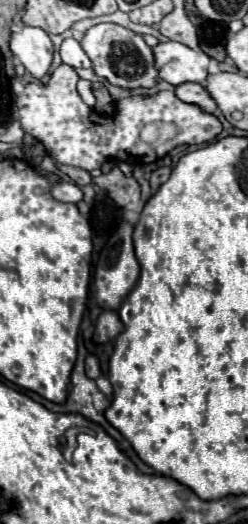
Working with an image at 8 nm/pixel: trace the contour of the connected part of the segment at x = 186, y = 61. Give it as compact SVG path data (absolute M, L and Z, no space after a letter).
M161 41L151 49L159 79L171 85L181 85L187 81L205 83L211 59L203 51L189 49L187 45L175 41Z

